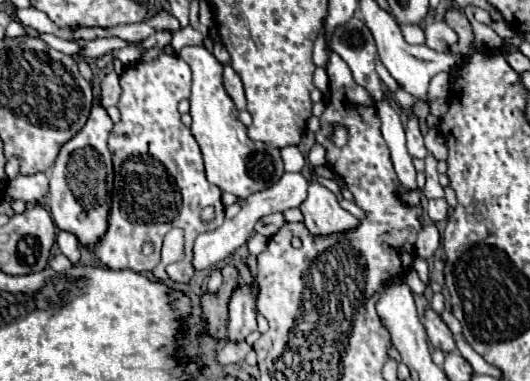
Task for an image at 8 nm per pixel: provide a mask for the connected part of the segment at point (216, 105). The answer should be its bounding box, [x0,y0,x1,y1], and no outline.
[181,46,285,200]

